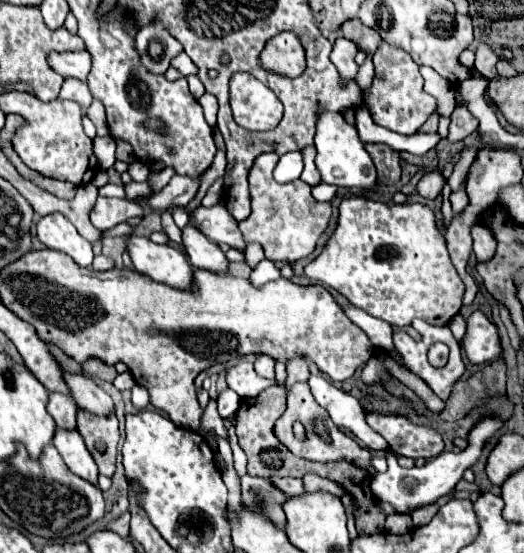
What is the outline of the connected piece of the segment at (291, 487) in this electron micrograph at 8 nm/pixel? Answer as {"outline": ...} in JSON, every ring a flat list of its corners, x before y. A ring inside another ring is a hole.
{"outline":[[274,476,274,478,270,478,270,482,278,490,282,490,286,496,298,496,298,494,304,492,302,480,298,480,298,478,278,478,278,476]]}

